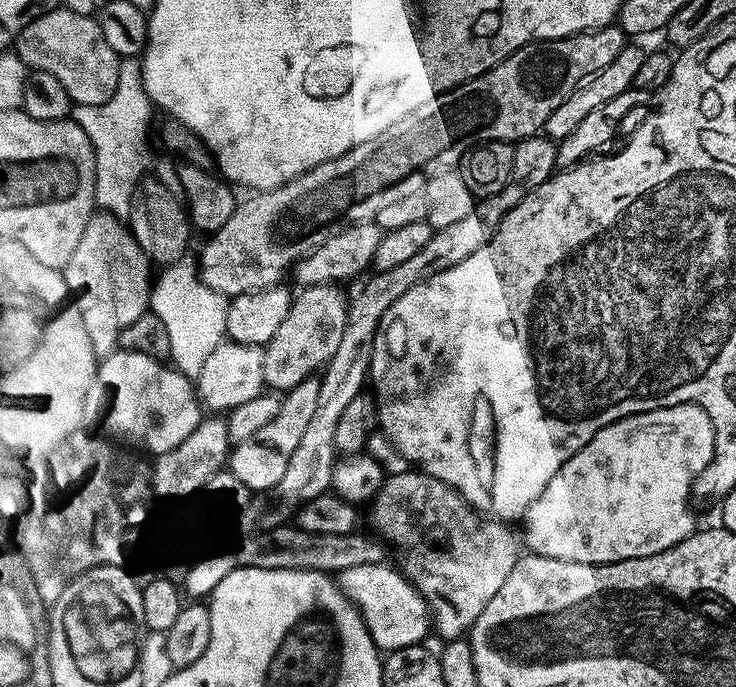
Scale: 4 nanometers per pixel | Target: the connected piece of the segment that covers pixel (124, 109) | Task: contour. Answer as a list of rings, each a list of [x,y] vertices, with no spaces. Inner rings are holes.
[[[135,57],[121,59],[119,86],[110,99],[104,103],[73,107],[72,119],[85,130],[95,150],[96,205],[117,218],[131,215],[132,199],[144,176],[144,142],[152,112],[154,105],[142,82],[140,60]]]

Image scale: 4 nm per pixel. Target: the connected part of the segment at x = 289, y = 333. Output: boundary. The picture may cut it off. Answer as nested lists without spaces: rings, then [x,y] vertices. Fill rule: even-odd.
[[[310,284],[299,289],[295,293],[290,310],[274,333],[274,338],[263,345],[264,361],[262,362],[262,374],[264,383],[273,393],[287,394],[292,388],[302,382],[313,379],[334,358],[334,350],[342,343],[342,330],[346,330],[346,318],[348,317],[349,297],[344,297],[343,287],[335,284]]]

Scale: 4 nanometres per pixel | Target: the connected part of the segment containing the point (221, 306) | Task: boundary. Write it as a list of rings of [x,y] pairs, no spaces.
[[[181,258],[163,269],[164,276],[157,275],[150,288],[150,311],[162,318],[166,334],[170,337],[170,360],[177,372],[194,378],[202,370],[206,358],[214,354],[218,345],[226,340],[226,310],[228,300],[222,294],[210,290],[200,278],[195,259]]]

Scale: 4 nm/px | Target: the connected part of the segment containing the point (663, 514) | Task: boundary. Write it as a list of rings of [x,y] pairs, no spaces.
[[[697,404],[636,412],[598,430],[598,434],[550,478],[546,490],[534,498],[524,513],[522,540],[528,543],[527,551],[566,562],[609,564],[670,550],[697,531],[696,516],[688,500],[693,499],[692,488],[702,470],[710,466],[715,445],[714,422],[710,422],[710,414]]]

